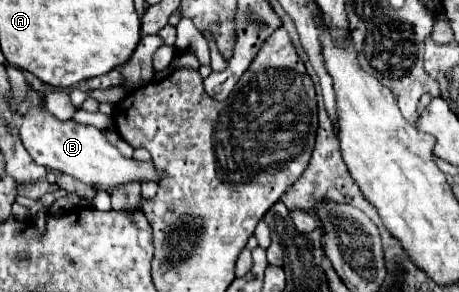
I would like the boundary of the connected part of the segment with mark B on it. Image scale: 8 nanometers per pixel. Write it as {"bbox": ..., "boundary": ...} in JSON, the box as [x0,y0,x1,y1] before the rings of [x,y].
{"bbox":[19,105,159,191],"boundary":[[[39,105],[29,109],[29,113],[23,115],[19,137],[29,151],[29,155],[35,159],[35,163],[73,175],[75,179],[83,181],[89,187],[101,187],[105,191],[113,189],[115,185],[129,183],[129,181],[143,181],[143,179],[155,179],[159,181],[159,171],[151,163],[139,163],[135,159],[125,159],[99,129],[93,129],[93,125],[77,125],[77,121],[61,121],[55,115],[47,111],[47,107]]]}

